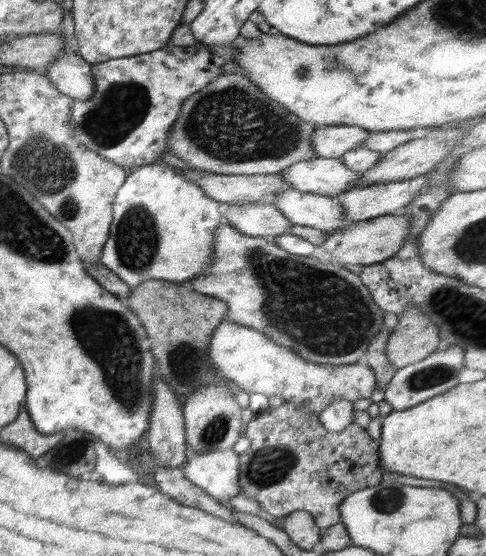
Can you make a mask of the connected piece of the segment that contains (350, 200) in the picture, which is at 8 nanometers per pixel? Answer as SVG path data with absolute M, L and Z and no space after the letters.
M422 175L390 183L377 183L340 193L335 198L342 206L344 220L363 221L394 214L394 211L410 203L420 190L425 190L427 180L428 176Z

